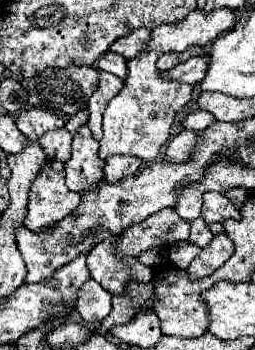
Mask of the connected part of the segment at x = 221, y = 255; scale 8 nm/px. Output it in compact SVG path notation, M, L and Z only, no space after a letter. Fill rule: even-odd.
M224 233L216 235L212 239L212 243L208 247L204 247L198 257L192 259L190 267L186 269L188 277L194 281L194 279L202 279L202 277L212 275L216 269L220 269L230 259L232 249L234 249L234 245Z

